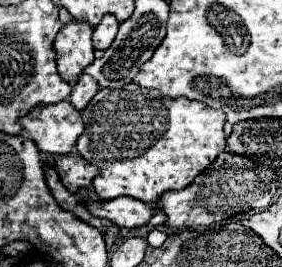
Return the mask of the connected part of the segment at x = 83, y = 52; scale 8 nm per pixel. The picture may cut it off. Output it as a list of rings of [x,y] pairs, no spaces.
[[[71,21],[55,37],[57,69],[65,81],[75,81],[79,73],[95,59],[91,45],[93,27],[87,21]]]

